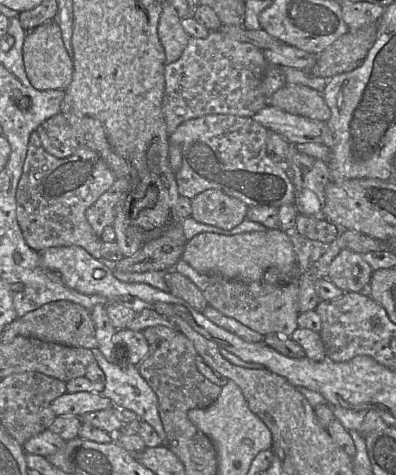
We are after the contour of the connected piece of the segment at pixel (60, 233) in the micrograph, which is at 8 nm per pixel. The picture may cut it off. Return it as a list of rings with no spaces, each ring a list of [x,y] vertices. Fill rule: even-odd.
[[[33,131],[29,137],[26,158],[16,190],[16,215],[26,243],[36,252],[50,247],[80,246],[96,259],[102,257],[103,241],[97,236],[86,218],[86,210],[97,201],[116,181],[116,176],[96,151],[79,145],[67,158],[56,158],[42,146],[39,134]]]

